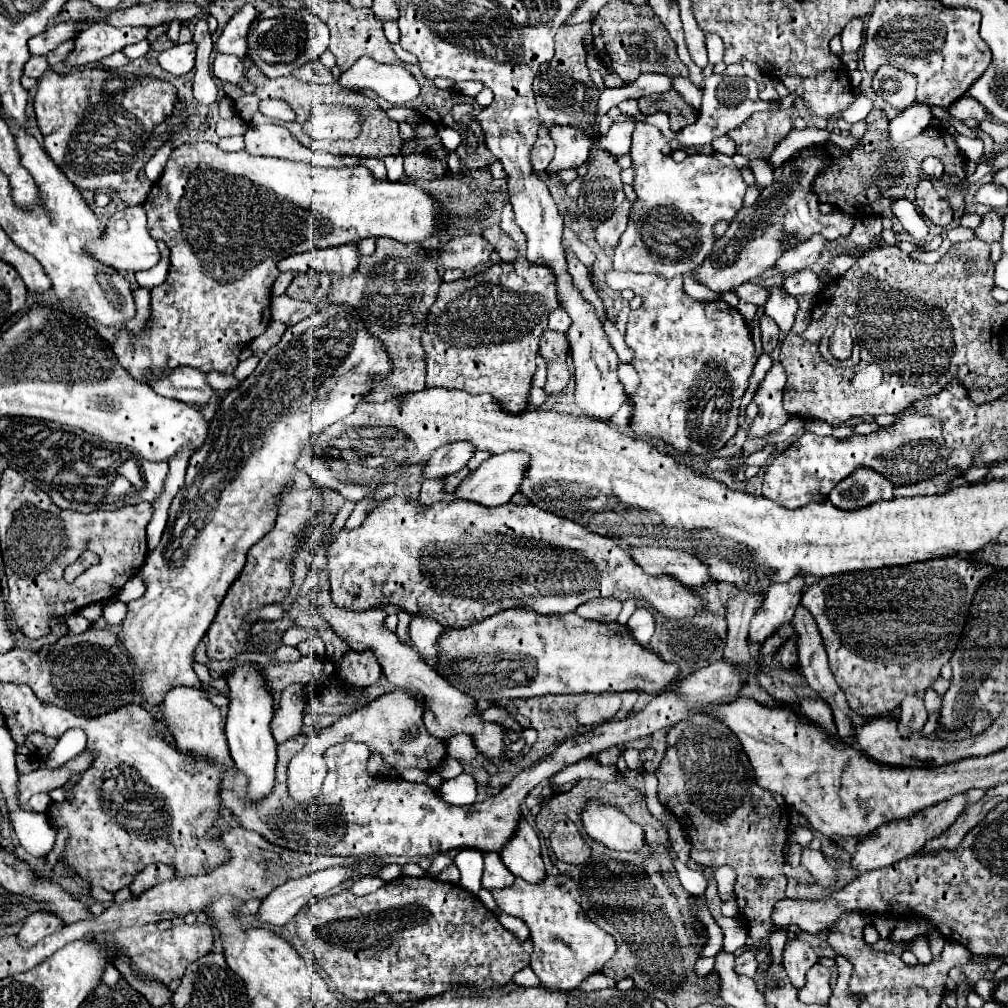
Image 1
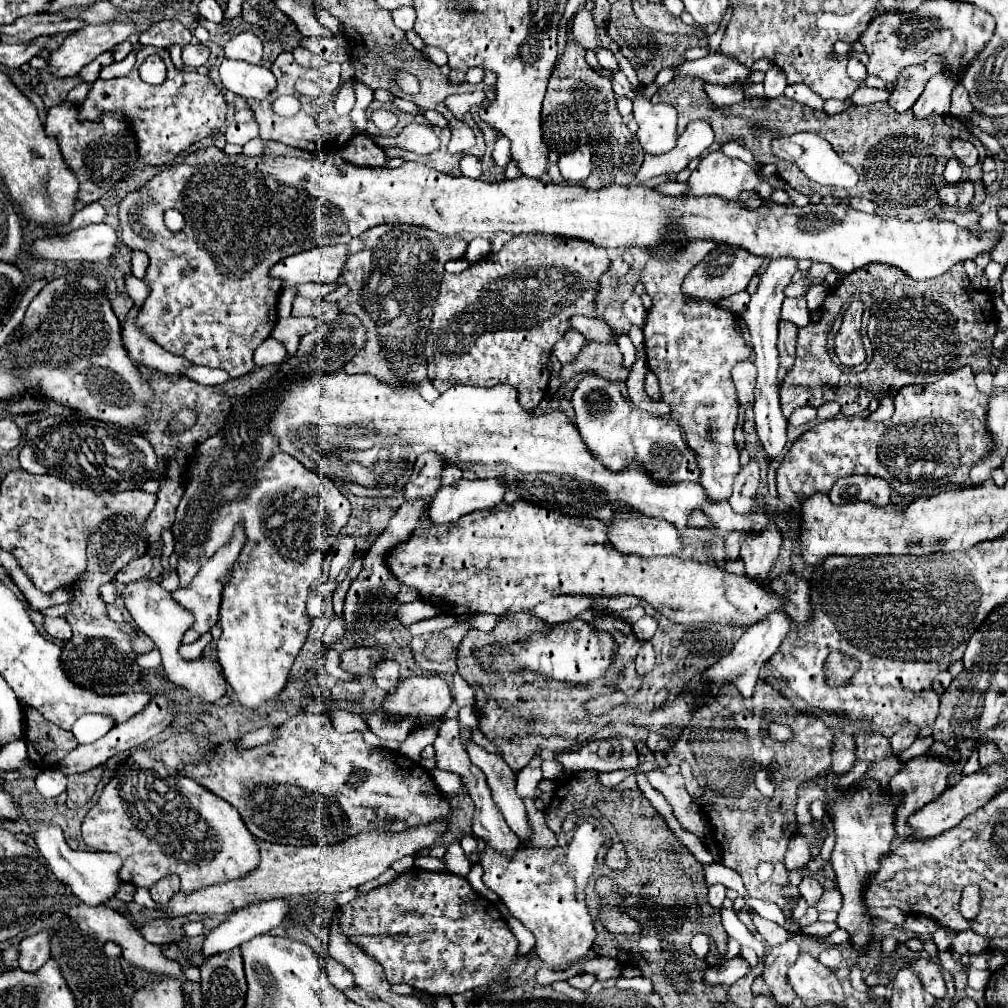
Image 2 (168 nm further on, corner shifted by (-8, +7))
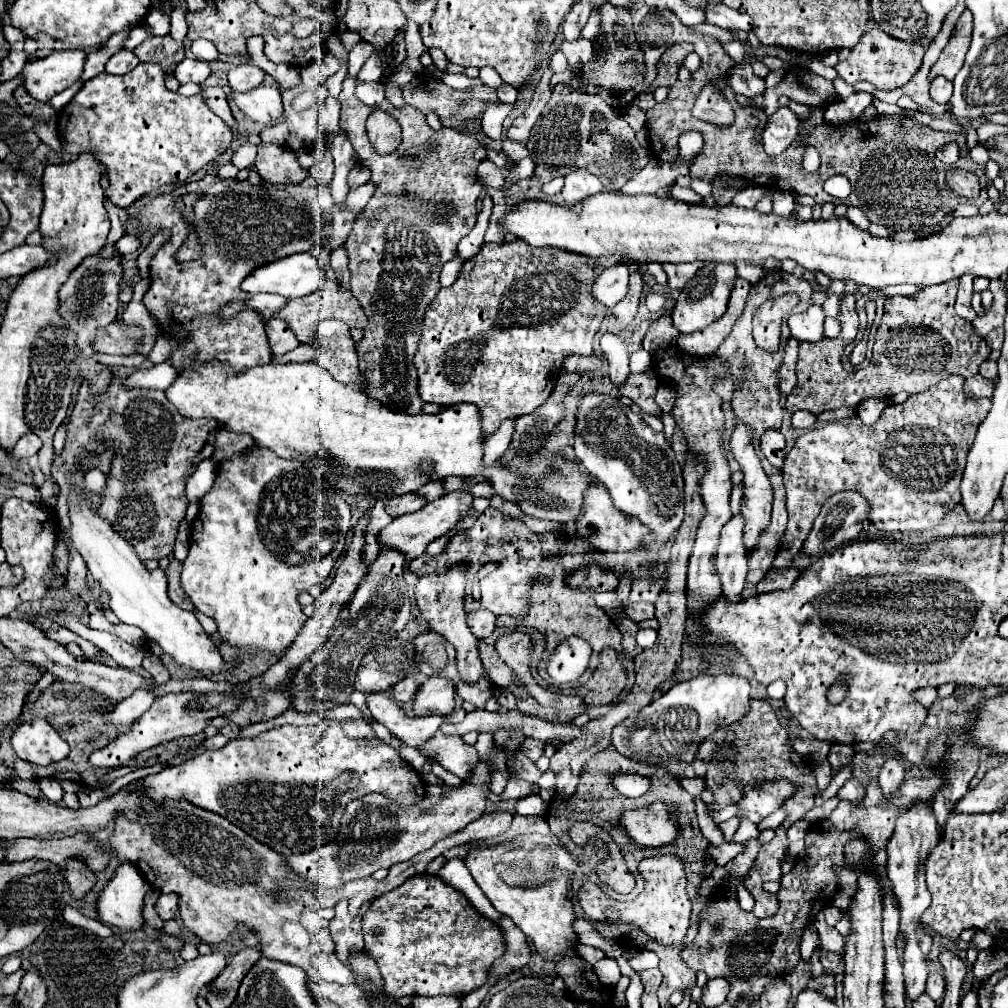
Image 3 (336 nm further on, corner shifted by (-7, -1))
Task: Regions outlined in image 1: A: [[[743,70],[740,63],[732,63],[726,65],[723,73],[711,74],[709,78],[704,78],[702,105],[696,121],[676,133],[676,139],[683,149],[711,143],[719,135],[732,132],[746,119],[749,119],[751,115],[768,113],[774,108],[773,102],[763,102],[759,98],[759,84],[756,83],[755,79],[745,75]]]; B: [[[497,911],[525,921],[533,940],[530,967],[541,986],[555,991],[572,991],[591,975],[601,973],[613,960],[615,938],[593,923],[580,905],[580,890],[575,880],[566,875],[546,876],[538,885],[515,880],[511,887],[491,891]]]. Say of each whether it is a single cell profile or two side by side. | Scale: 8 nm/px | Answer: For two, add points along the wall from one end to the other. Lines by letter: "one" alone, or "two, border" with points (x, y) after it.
A: one
B: one

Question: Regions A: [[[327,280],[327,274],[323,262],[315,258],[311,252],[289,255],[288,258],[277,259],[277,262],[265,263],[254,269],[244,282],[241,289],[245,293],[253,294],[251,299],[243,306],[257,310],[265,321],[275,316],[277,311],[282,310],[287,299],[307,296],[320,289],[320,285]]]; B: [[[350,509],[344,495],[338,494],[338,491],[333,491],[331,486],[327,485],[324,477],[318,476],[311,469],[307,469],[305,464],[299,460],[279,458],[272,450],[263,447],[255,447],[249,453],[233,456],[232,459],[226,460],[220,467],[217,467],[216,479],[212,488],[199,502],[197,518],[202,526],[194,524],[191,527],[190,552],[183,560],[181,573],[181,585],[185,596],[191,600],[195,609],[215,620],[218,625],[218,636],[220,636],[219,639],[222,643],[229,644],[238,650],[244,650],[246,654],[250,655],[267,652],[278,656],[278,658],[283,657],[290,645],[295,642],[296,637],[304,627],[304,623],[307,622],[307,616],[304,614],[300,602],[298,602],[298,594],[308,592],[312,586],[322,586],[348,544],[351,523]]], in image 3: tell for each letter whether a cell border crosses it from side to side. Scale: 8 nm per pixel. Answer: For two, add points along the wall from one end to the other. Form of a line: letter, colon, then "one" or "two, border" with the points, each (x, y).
A: two, border (253, 295), (258, 292), (271, 292), (281, 294), (286, 299)
B: one

